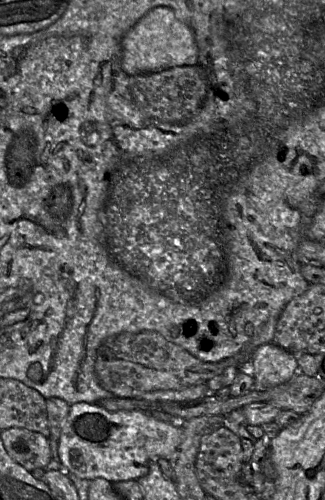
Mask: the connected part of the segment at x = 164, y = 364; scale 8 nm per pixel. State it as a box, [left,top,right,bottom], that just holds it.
[95,317,278,397]

